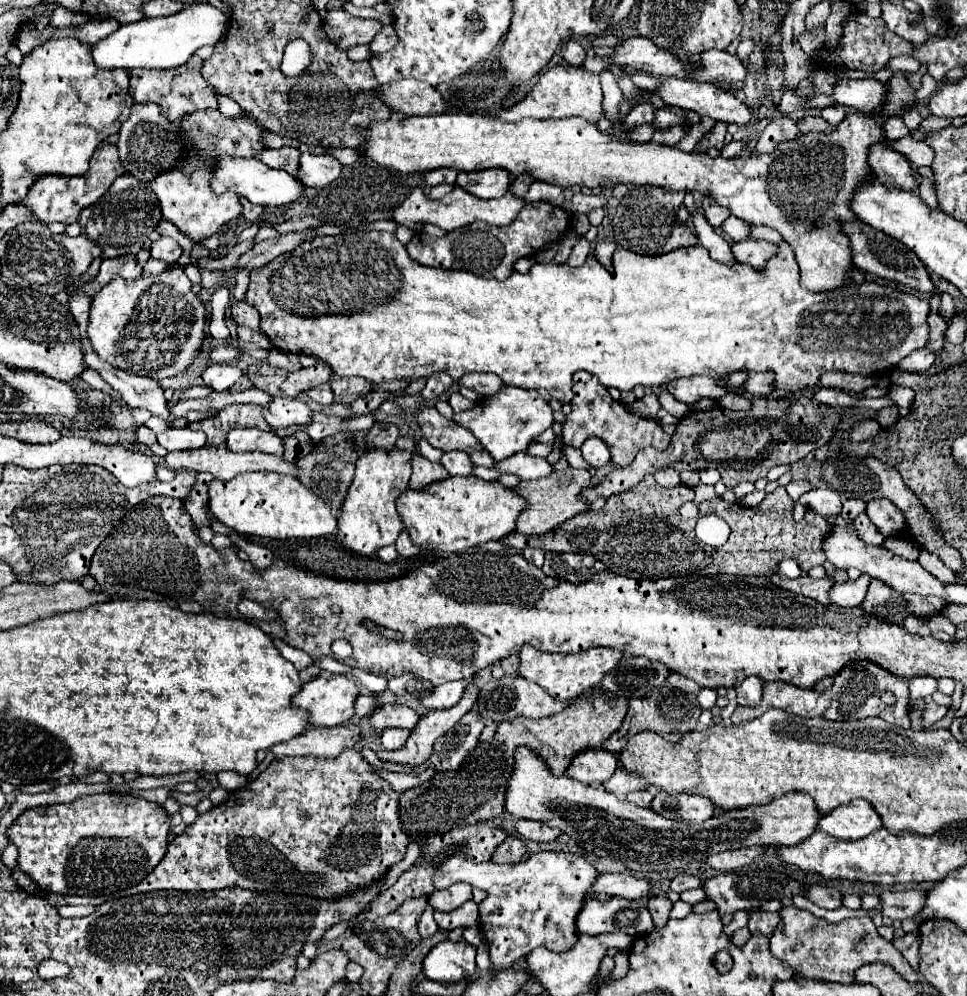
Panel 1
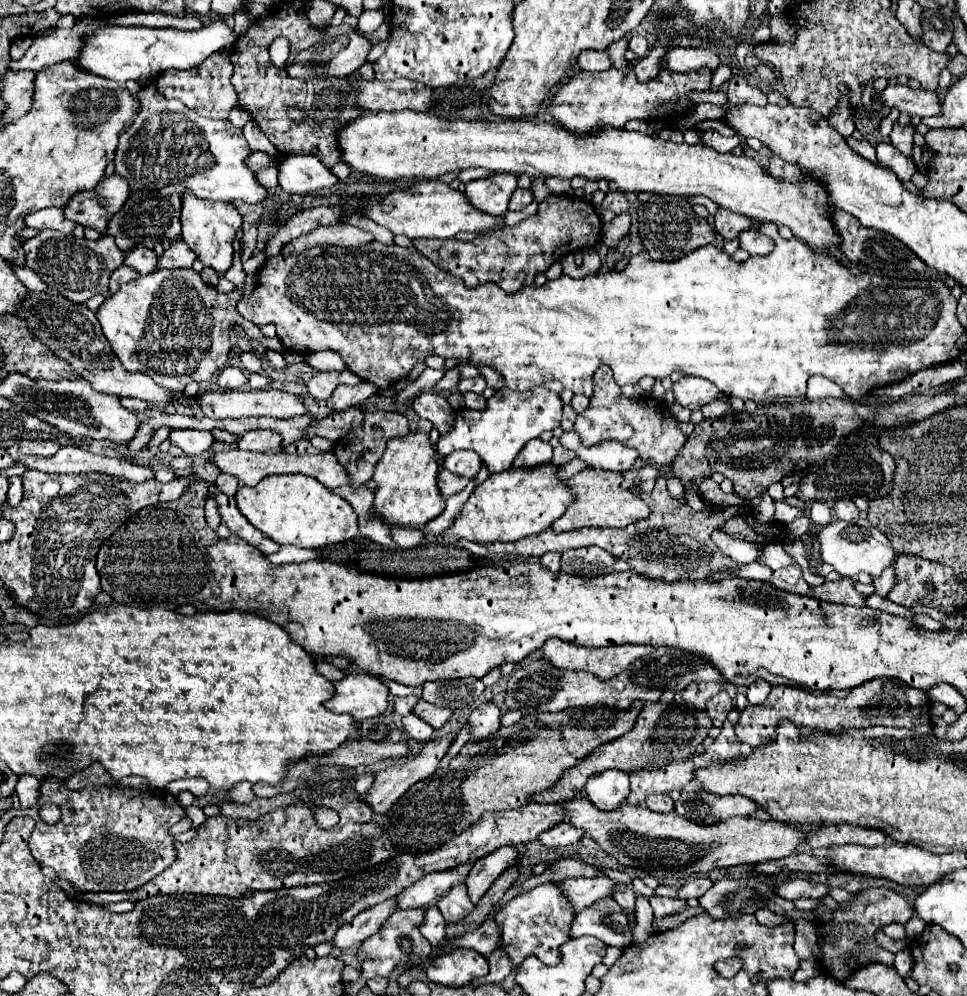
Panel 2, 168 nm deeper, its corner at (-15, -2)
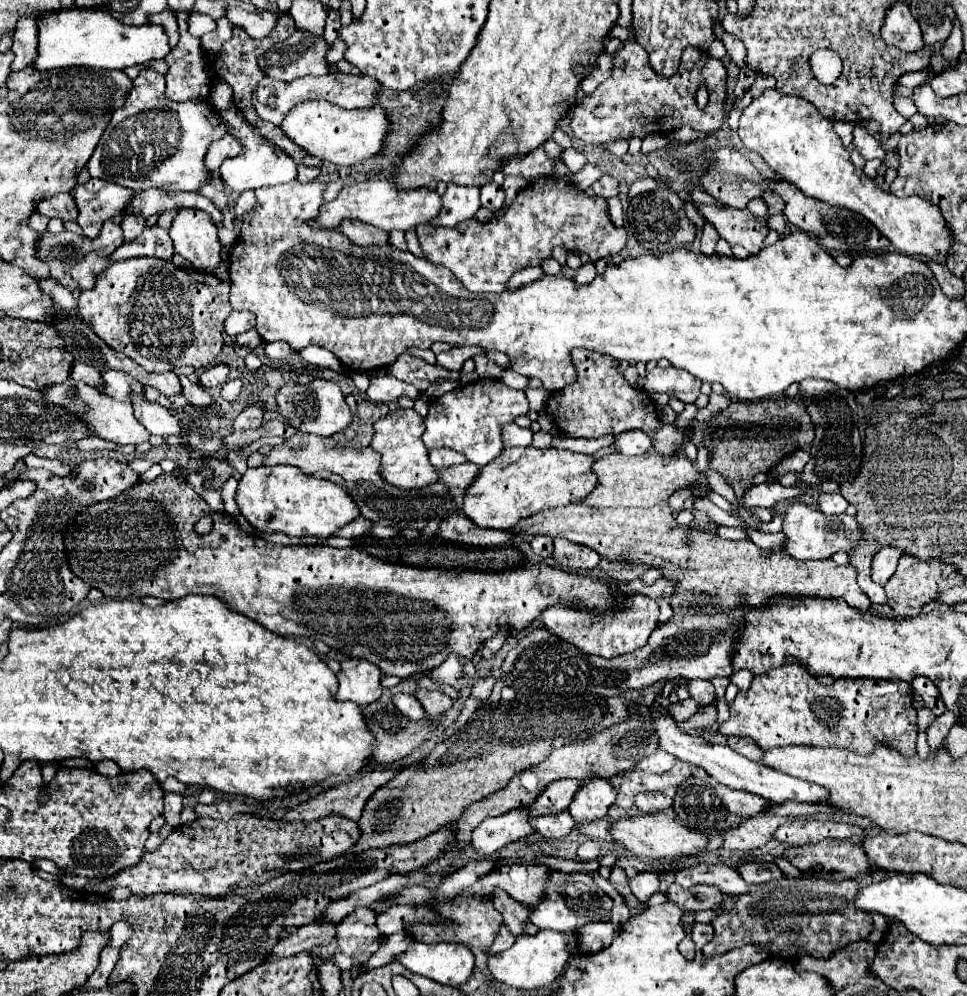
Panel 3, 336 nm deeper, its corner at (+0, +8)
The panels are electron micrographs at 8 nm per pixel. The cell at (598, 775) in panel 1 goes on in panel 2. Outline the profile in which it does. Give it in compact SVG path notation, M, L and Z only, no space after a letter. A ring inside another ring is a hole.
M604 770L602 774L590 776L586 784L586 798L600 810L616 810L630 792L628 774L620 770Z

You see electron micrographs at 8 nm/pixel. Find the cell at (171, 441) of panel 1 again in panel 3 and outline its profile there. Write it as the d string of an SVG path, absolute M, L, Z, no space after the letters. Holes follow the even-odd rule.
M133 396L133 410L135 418L157 436L181 436L181 420L173 414L167 414L167 408L163 408L157 402L149 402L145 398Z

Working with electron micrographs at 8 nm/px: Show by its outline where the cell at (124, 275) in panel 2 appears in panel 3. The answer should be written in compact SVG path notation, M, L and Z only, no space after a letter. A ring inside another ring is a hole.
M153 226L143 230L139 238L135 238L135 242L121 244L109 256L109 262L121 262L135 256L157 256L161 260L171 260L173 254L175 252L173 252L173 244L169 242L169 232L159 226Z

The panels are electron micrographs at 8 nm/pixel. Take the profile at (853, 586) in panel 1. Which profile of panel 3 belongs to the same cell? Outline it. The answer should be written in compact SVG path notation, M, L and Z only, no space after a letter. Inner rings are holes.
M891 546L881 548L873 556L873 564L871 564L871 578L873 578L873 582L877 582L877 584L883 586L893 576L899 558L901 558L901 550L891 548Z

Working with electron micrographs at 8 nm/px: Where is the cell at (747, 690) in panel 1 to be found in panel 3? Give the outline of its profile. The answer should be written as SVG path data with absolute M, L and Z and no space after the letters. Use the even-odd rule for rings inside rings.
M737 670L737 672L733 672L729 678L731 678L731 682L733 682L739 690L749 690L751 680L753 680L753 672L749 672L749 670Z

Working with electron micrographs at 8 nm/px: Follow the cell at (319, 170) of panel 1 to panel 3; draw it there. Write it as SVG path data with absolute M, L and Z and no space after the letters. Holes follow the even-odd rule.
M231 106L229 110L221 112L221 116L225 116L225 124L229 126L229 132L237 136L245 146L245 152L241 156L225 160L219 168L219 176L233 192L241 194L243 190L257 190L261 186L283 184L297 178L297 164L283 150L277 150L277 146L273 146L271 142L265 142L261 134L257 134L257 130L253 130L253 126L249 126L245 118L241 118L241 112L237 108Z

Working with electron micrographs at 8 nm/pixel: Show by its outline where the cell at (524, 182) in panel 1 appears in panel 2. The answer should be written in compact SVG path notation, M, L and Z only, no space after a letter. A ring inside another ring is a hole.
M516 188L516 192L512 192L512 200L508 202L508 208L510 208L510 210L522 210L522 208L526 208L530 202L532 202L532 192L530 192L530 190Z

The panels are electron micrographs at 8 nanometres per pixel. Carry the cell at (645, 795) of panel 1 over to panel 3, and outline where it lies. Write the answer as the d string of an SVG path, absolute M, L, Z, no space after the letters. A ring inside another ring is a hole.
M643 792L639 796L635 796L635 810L639 812L657 812L663 808L671 806L671 798L661 794L661 792Z

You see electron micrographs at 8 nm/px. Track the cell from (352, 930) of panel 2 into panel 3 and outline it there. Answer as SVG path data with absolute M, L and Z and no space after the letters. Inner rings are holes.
M325 920L301 926L287 940L277 942L277 946L273 948L273 954L283 958L283 956L299 954L303 950L311 950L315 946L325 946L325 944L329 944L335 938L335 934L337 934L335 928L337 928L337 924L325 922Z

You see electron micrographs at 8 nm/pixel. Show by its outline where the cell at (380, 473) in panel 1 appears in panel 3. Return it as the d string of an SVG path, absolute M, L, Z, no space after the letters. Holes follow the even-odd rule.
M393 410L385 418L381 418L375 426L375 436L371 442L371 448L381 454L381 466L379 472L383 480L395 488L413 490L413 488L425 488L429 484L437 482L437 472L431 466L427 458L427 448L421 440L423 436L423 418L415 410Z

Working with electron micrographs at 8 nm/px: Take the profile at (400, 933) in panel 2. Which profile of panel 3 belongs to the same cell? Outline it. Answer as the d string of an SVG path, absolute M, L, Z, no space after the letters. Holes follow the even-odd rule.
M361 908L341 920L337 926L335 964L341 970L363 966L371 954L383 944L385 936L377 928L377 914L371 908Z

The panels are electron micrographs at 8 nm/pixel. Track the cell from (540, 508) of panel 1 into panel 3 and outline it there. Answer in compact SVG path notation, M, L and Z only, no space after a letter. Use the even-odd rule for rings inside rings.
M607 454L593 462L593 474L597 476L597 486L591 494L587 494L581 504L593 508L617 508L617 506L637 506L649 508L659 502L667 502L667 498L679 490L689 488L699 482L699 472L695 464L685 456L659 456L659 454L641 454L641 456L621 456Z

